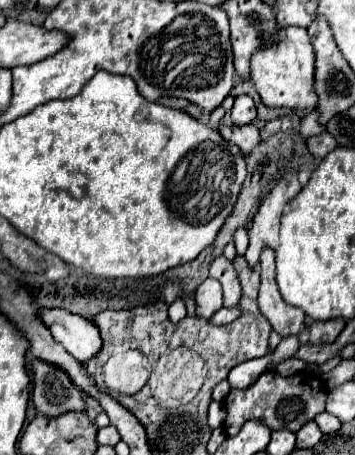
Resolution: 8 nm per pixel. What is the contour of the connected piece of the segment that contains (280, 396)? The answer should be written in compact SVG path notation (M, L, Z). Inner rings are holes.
M266 371L260 375L256 383L252 383L248 389L232 389L230 395L226 397L226 421L224 421L224 431L226 435L236 435L240 427L248 421L262 421L268 425L272 431L288 429L288 431L298 431L302 425L312 421L318 413L326 409L326 385L322 379L318 379L314 373L302 371L290 377L282 377L276 371Z

